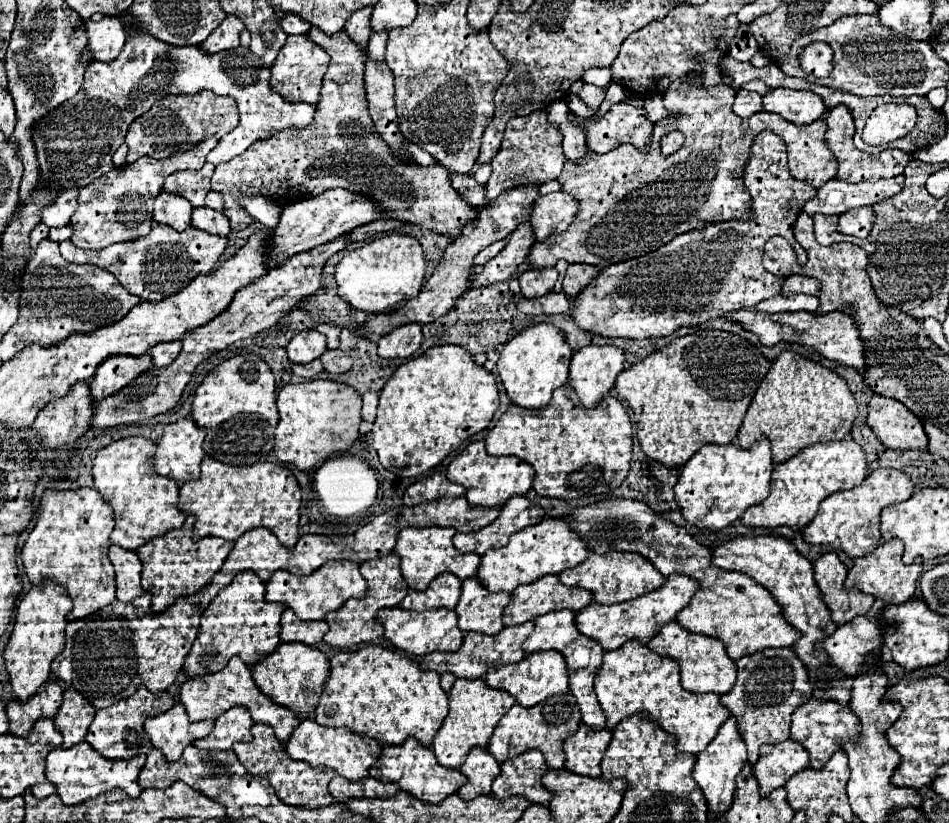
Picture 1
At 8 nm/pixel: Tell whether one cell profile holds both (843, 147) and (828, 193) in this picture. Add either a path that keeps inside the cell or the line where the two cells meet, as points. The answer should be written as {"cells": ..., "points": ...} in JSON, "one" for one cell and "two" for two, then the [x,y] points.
{"cells":"two","points":[[836,178],[852,184],[876,182],[878,179],[896,177],[896,175],[903,174]]}

